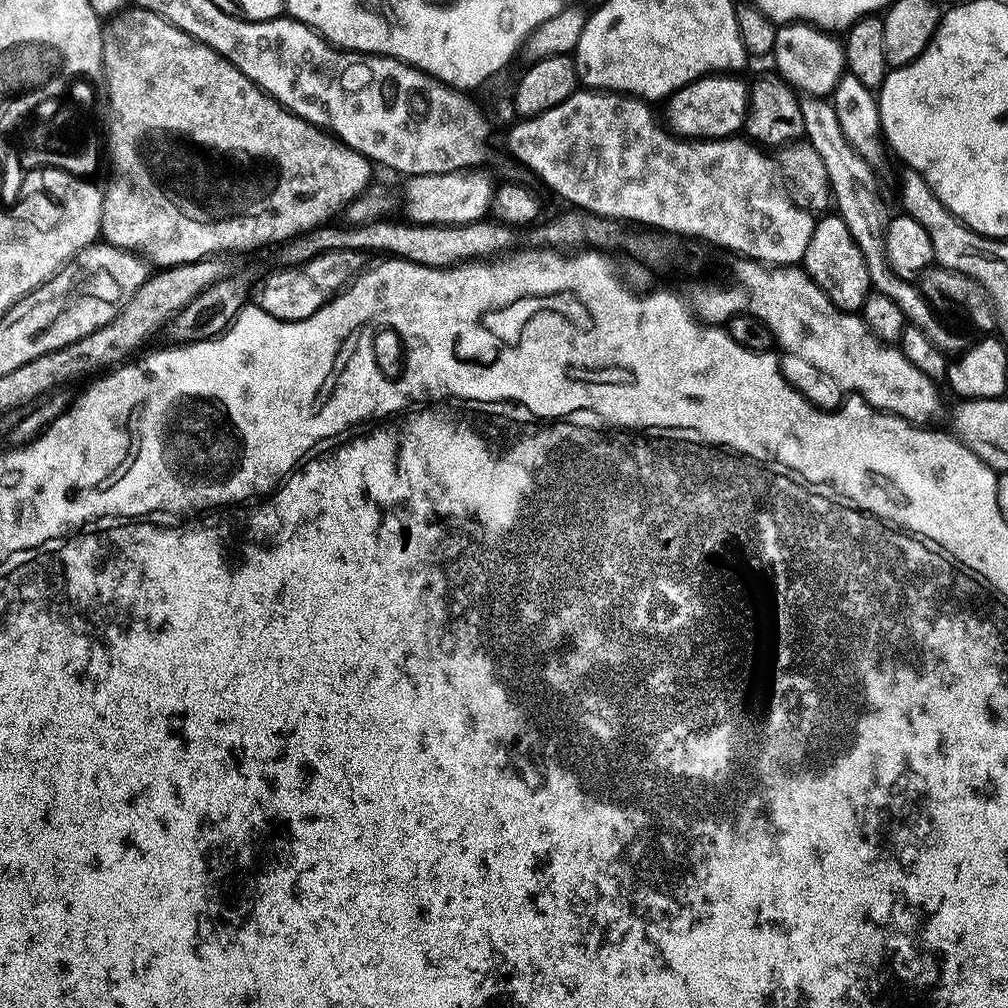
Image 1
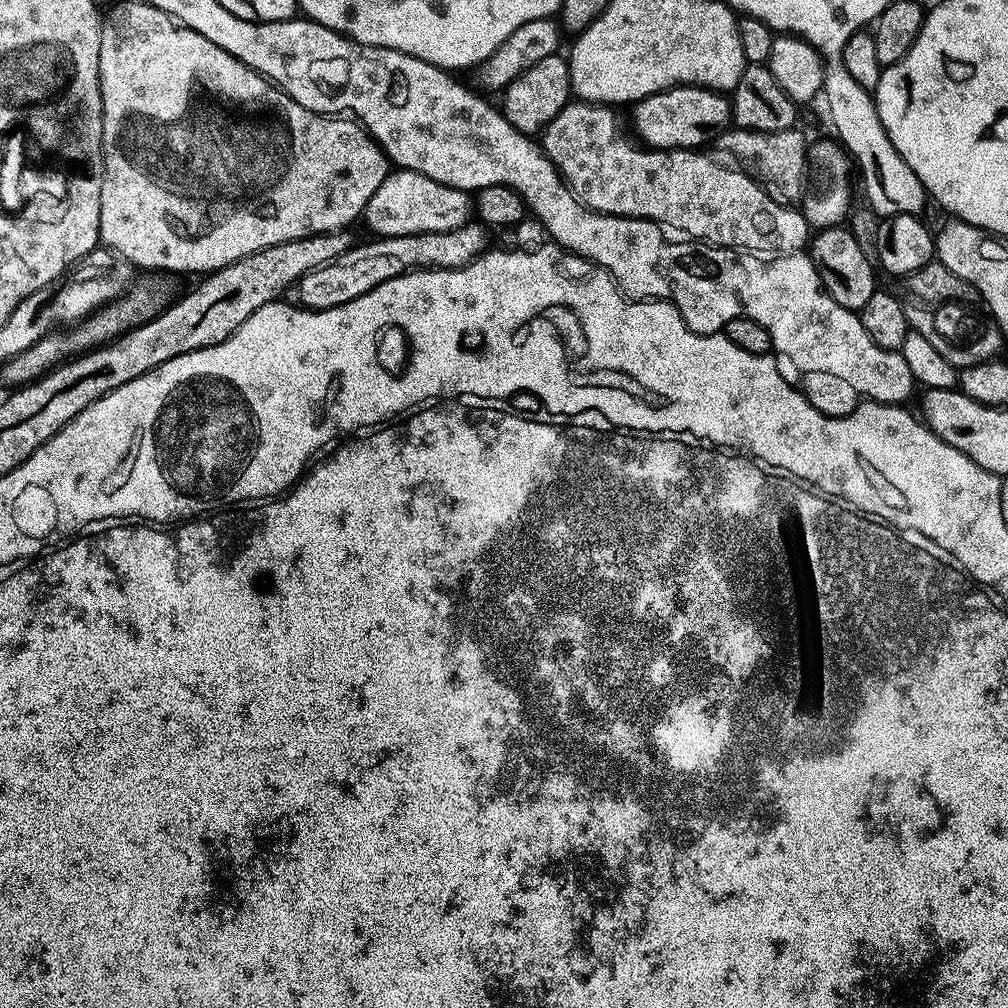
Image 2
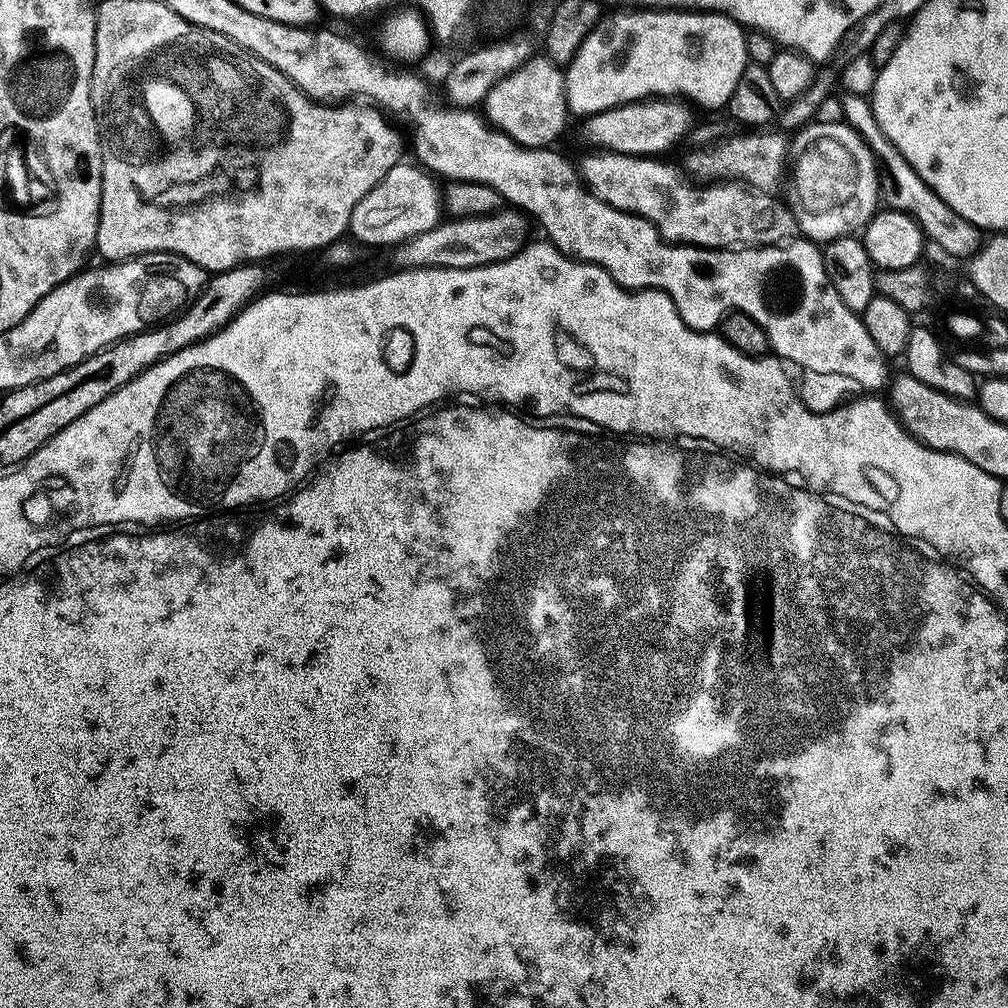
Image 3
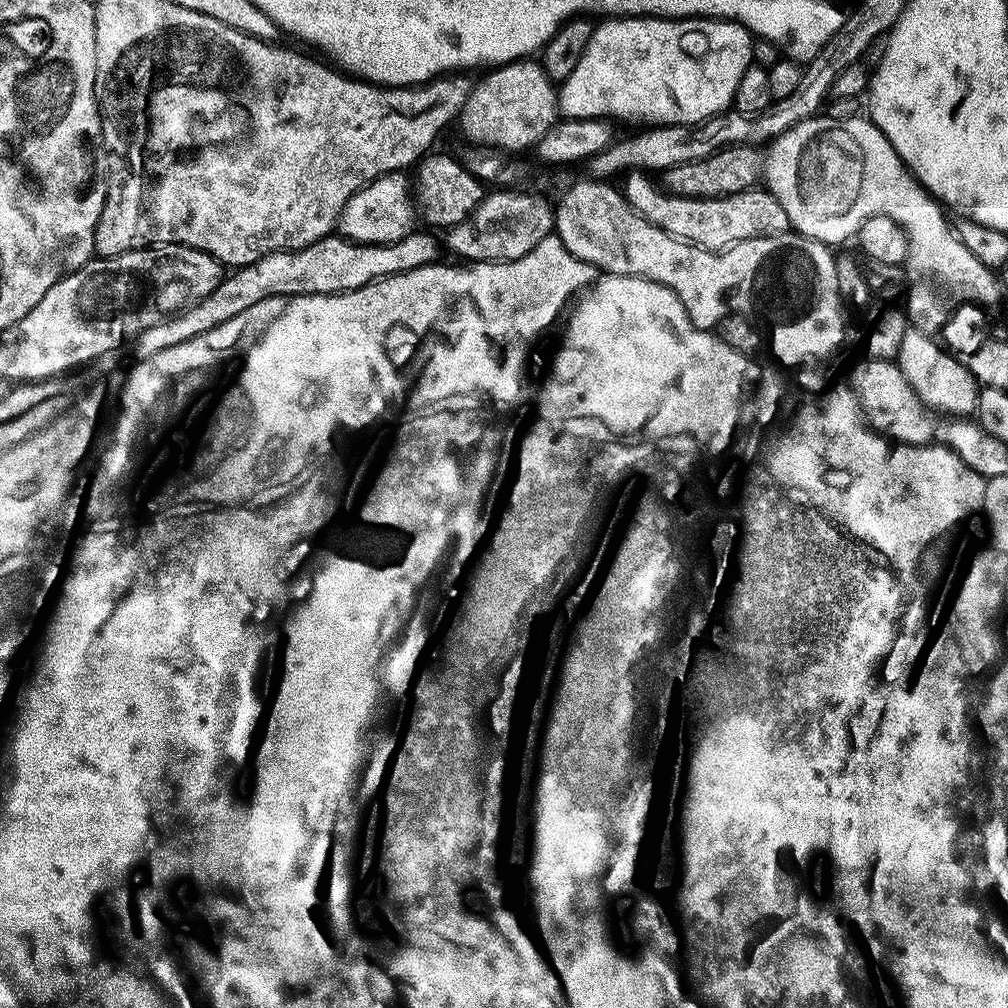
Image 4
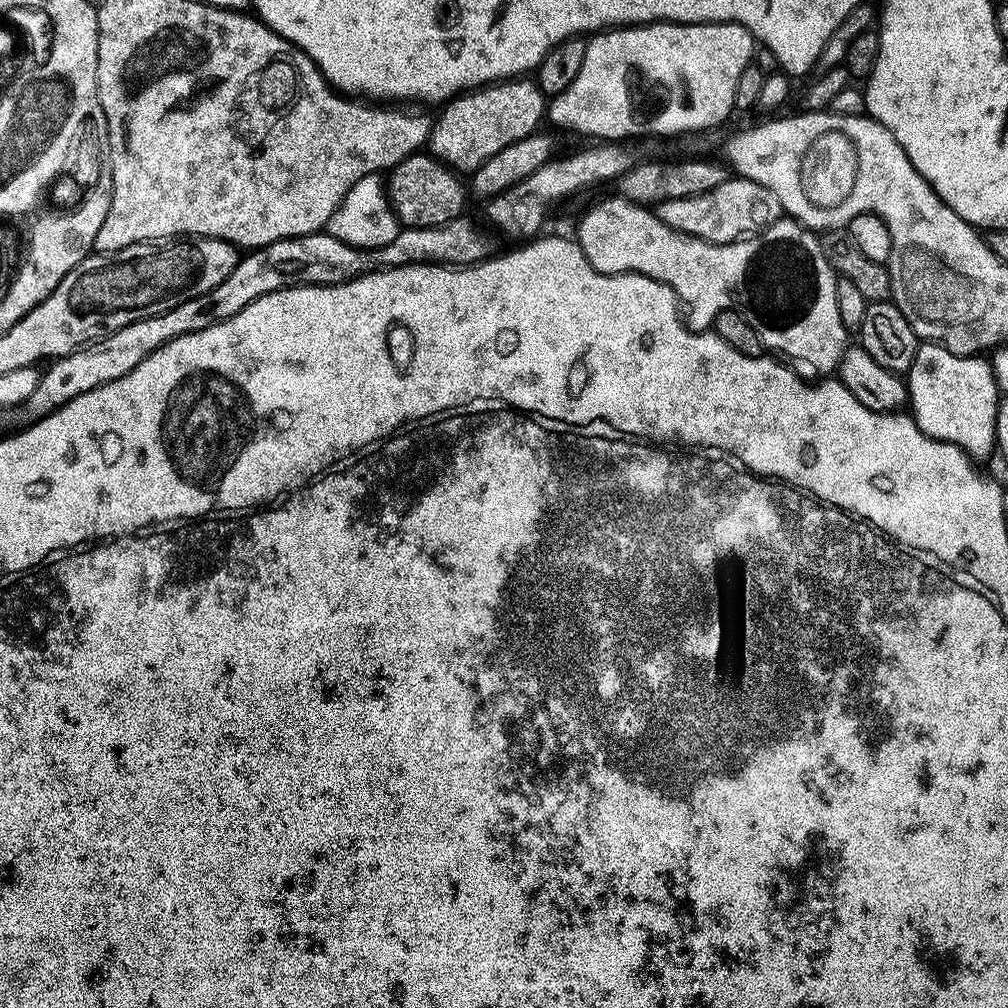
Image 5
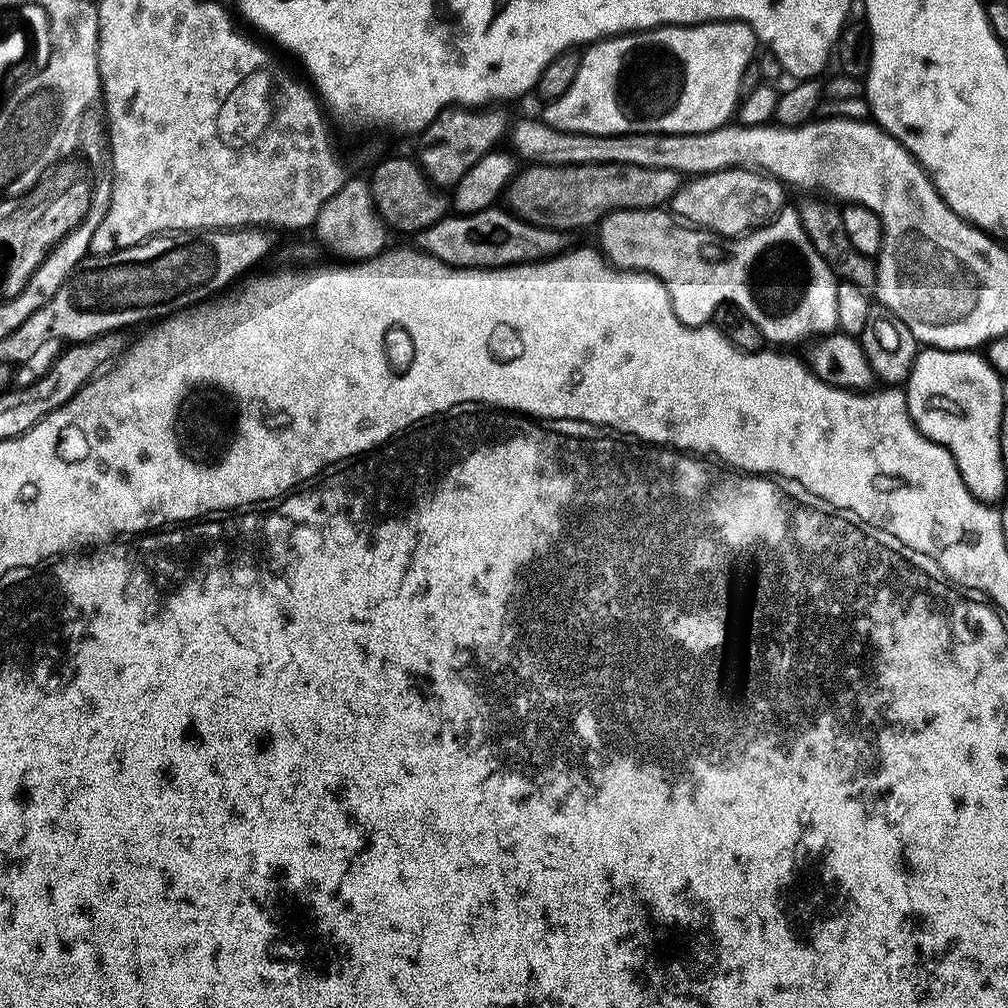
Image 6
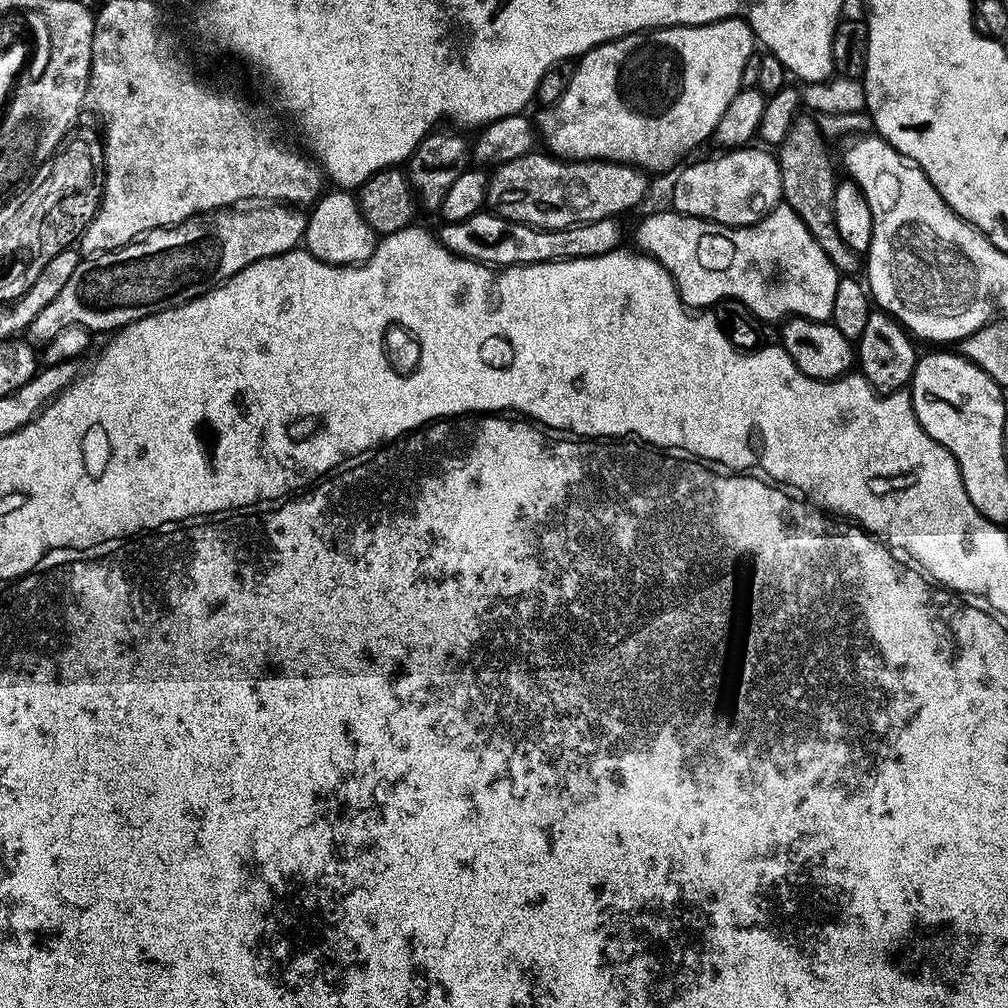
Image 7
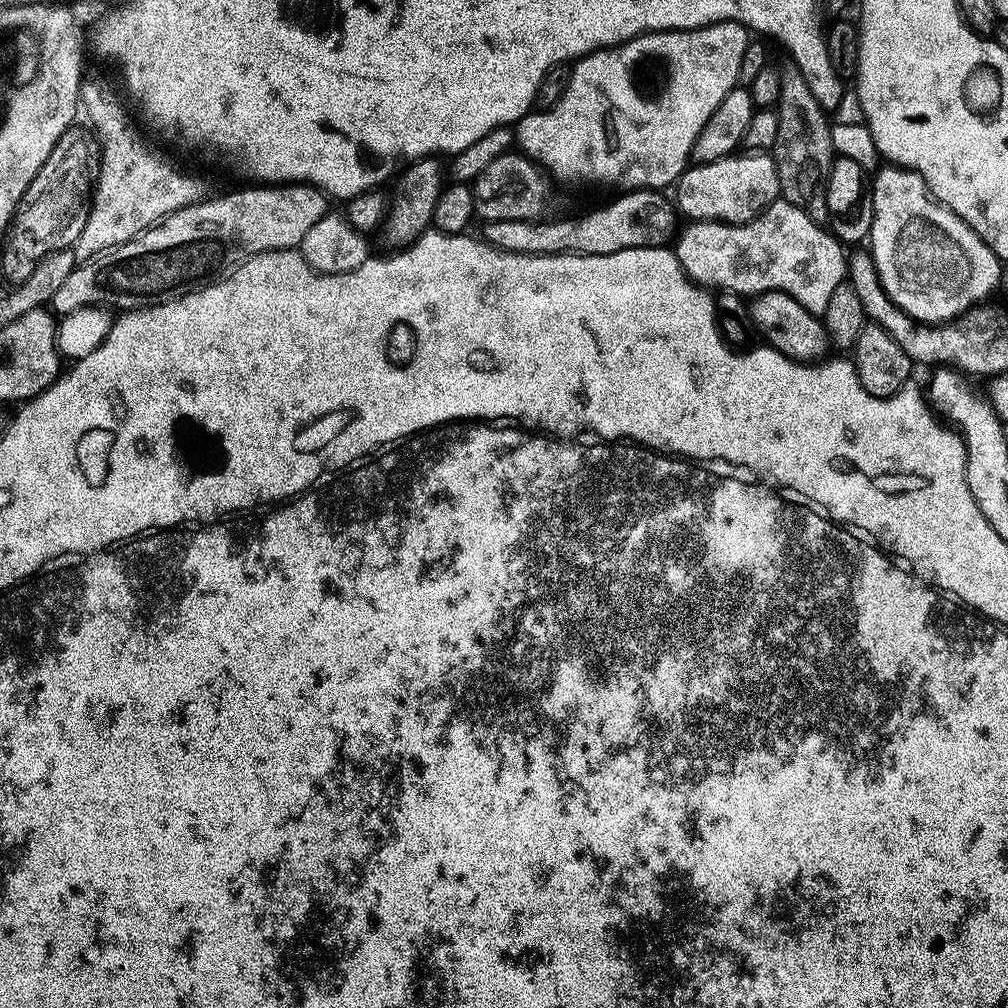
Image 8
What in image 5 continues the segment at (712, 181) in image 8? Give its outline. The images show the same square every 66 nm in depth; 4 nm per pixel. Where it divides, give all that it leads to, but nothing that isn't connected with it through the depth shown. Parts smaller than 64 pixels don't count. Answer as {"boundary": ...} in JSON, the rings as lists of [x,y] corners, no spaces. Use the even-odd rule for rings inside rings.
{"boundary":[[[729,178],[722,186],[718,186],[718,190],[710,190],[708,194],[702,194],[698,198],[678,198],[678,202],[659,205],[658,215],[662,222],[666,222],[666,226],[670,226],[676,232],[711,244],[737,244],[739,240],[747,240],[768,228],[773,228],[784,216],[784,208],[778,202],[778,198],[774,198],[774,194],[766,190],[766,186],[758,186],[758,182],[749,180]]]}

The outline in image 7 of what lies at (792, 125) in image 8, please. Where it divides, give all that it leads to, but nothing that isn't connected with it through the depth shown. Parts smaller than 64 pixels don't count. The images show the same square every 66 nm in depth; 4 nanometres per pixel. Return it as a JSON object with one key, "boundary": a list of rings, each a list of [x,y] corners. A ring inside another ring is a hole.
{"boundary":[[[801,114],[796,117],[794,126],[786,134],[786,142],[778,148],[784,187],[783,203],[793,208],[798,218],[802,218],[806,230],[810,230],[818,246],[826,250],[826,258],[834,262],[841,277],[852,278],[857,275],[856,271],[859,268],[861,271],[862,256],[861,253],[850,250],[850,246],[846,246],[846,242],[842,239],[842,234],[838,234],[838,222],[834,218],[834,194],[838,177],[832,169],[832,158],[828,154],[828,146],[830,146],[829,141],[820,132],[820,128],[811,115]]]}

